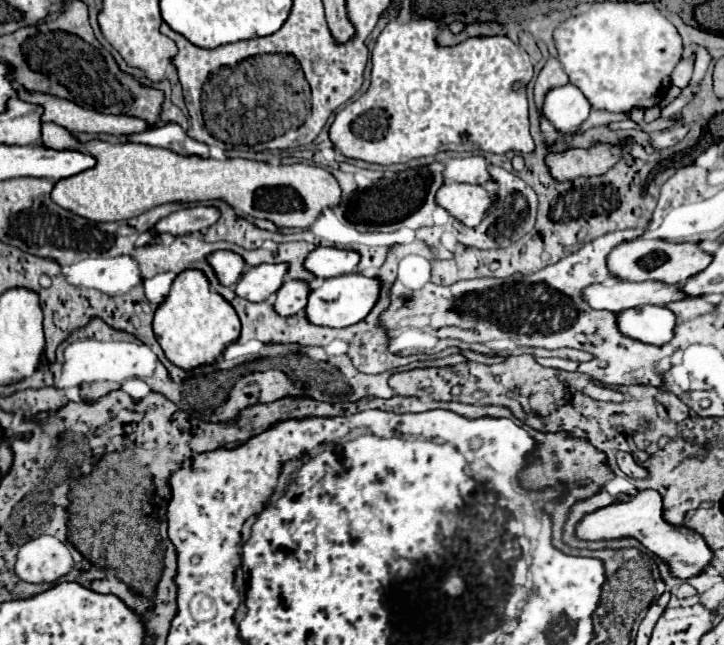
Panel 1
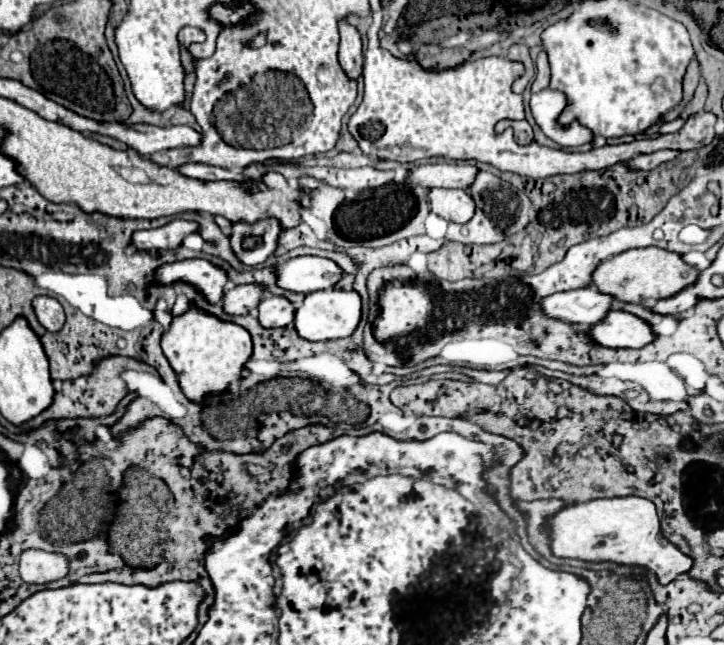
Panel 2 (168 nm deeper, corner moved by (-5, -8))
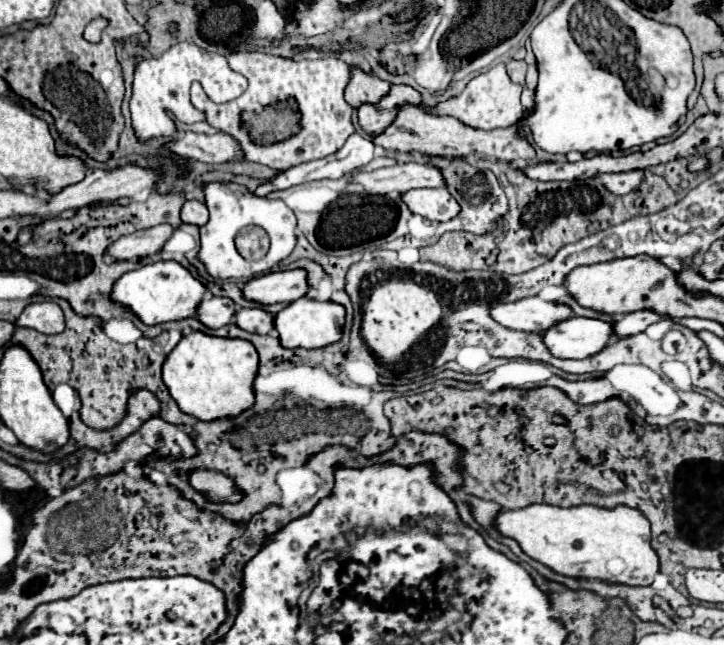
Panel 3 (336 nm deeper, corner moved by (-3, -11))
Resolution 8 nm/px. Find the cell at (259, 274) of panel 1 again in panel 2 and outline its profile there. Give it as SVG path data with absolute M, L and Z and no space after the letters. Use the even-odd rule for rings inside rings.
M244 284L236 286L222 296L222 308L230 316L240 316L256 310L258 300L262 300L264 288L260 284Z

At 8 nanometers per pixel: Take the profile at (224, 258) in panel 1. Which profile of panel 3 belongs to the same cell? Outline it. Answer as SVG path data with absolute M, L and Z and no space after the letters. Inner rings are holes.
M158 261L152 265L144 265L136 271L124 273L112 289L112 299L126 305L146 325L156 325L196 315L196 307L200 307L200 299L204 299L206 291L206 285L194 279L192 273L178 261Z

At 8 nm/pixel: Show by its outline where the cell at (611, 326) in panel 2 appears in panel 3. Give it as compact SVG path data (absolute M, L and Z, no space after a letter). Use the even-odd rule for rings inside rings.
M572 317L550 327L544 333L544 343L554 357L586 359L600 353L614 335L614 325L608 321Z

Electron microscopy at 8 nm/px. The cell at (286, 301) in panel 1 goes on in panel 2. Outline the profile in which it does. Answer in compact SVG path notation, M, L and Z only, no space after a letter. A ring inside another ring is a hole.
M264 296L258 304L258 322L264 328L284 328L294 320L294 306L282 296Z

